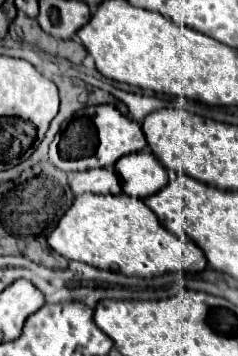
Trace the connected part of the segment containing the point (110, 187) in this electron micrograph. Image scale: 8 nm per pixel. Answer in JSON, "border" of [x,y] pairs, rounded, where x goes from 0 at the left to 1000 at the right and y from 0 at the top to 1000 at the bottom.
{"border":[[[370,475],[311,486],[294,497],[294,525],[311,548],[345,542],[420,542],[420,548],[504,548],[504,503],[487,486],[462,486],[445,475]]]}

